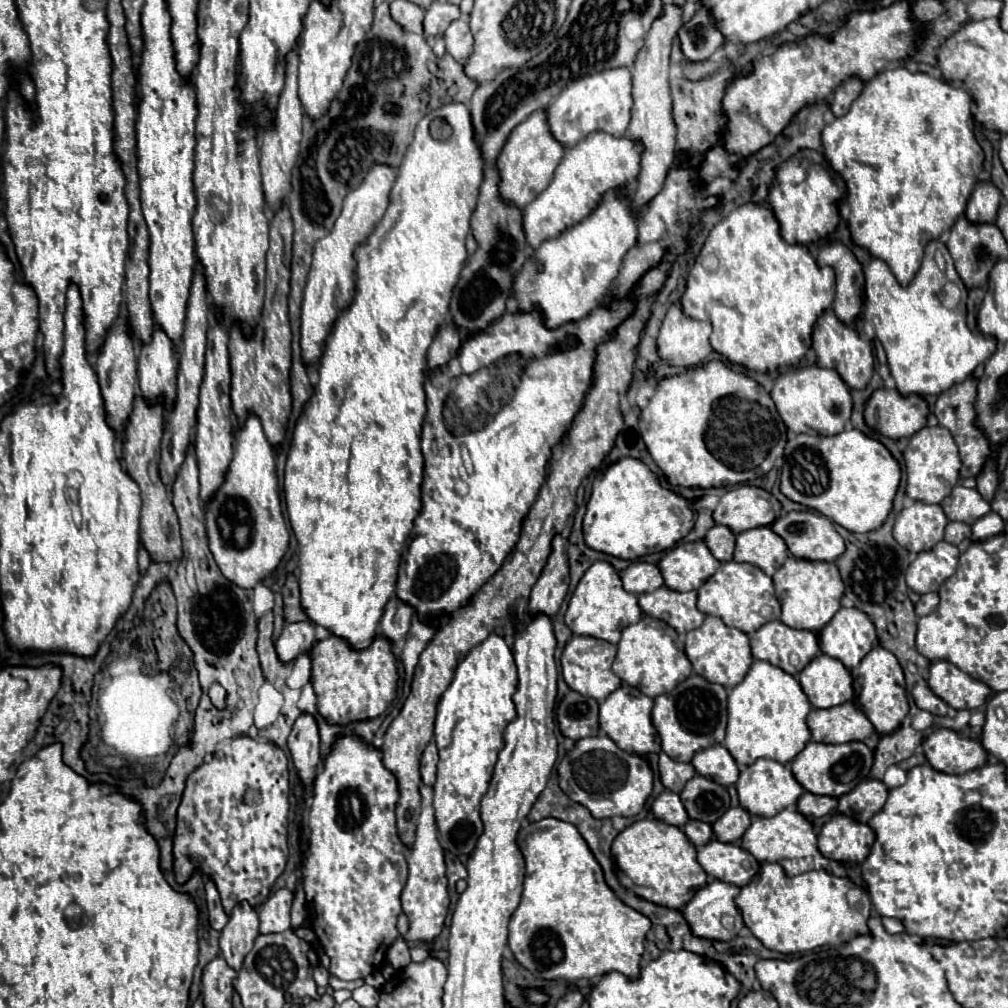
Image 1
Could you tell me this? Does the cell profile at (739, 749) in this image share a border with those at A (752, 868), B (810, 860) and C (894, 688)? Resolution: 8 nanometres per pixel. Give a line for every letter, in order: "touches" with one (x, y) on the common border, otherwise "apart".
A: apart
B: apart
C: apart

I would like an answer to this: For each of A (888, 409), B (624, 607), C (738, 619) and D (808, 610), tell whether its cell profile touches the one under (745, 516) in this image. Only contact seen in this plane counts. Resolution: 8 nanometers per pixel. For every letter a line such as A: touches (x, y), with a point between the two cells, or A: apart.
A: apart
B: apart
C: apart
D: apart

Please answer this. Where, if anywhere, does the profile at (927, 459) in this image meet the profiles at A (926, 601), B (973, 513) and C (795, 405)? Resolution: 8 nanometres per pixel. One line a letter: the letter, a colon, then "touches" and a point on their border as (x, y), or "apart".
A: apart
B: touches (950, 492)
C: apart

